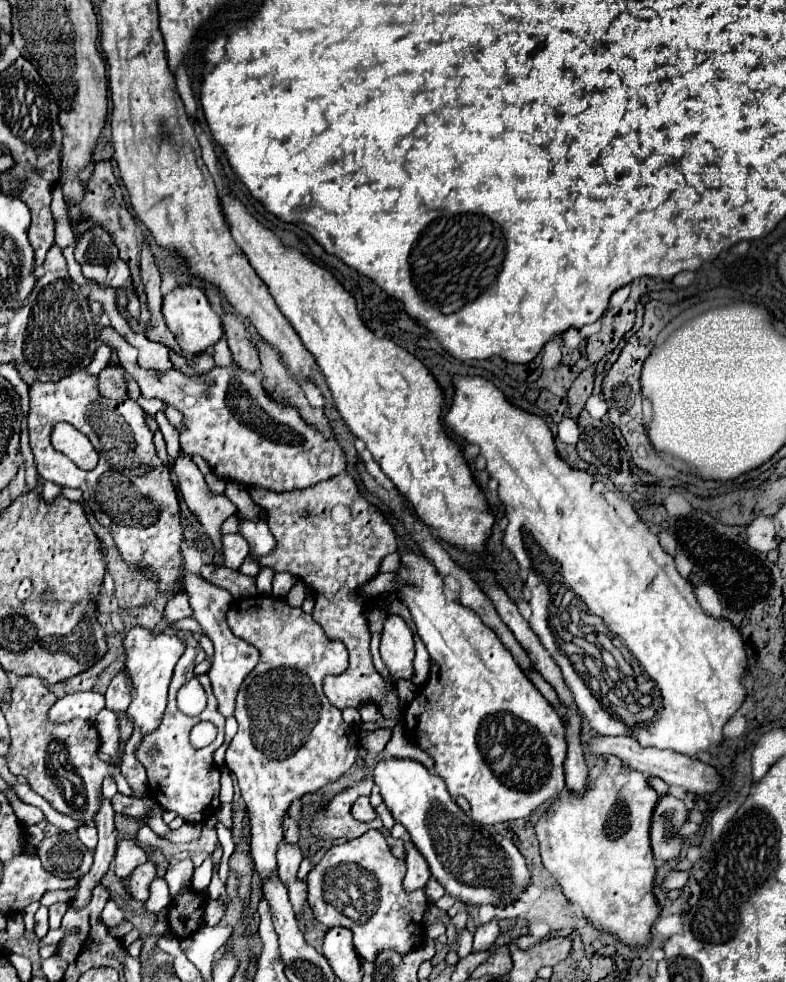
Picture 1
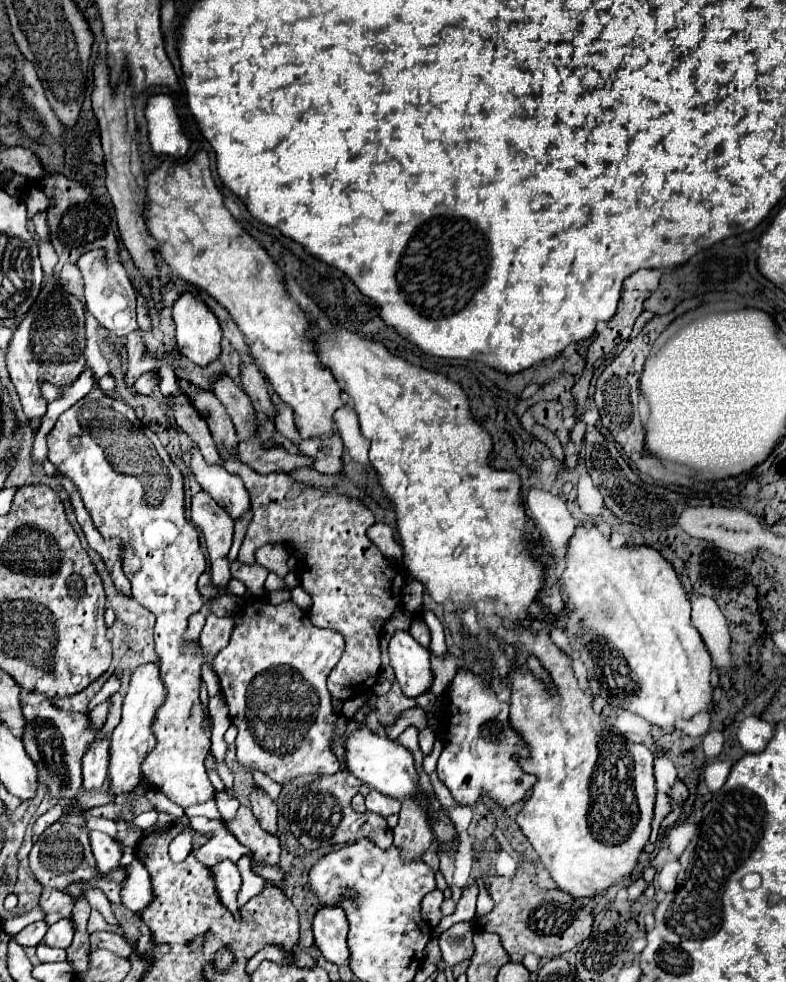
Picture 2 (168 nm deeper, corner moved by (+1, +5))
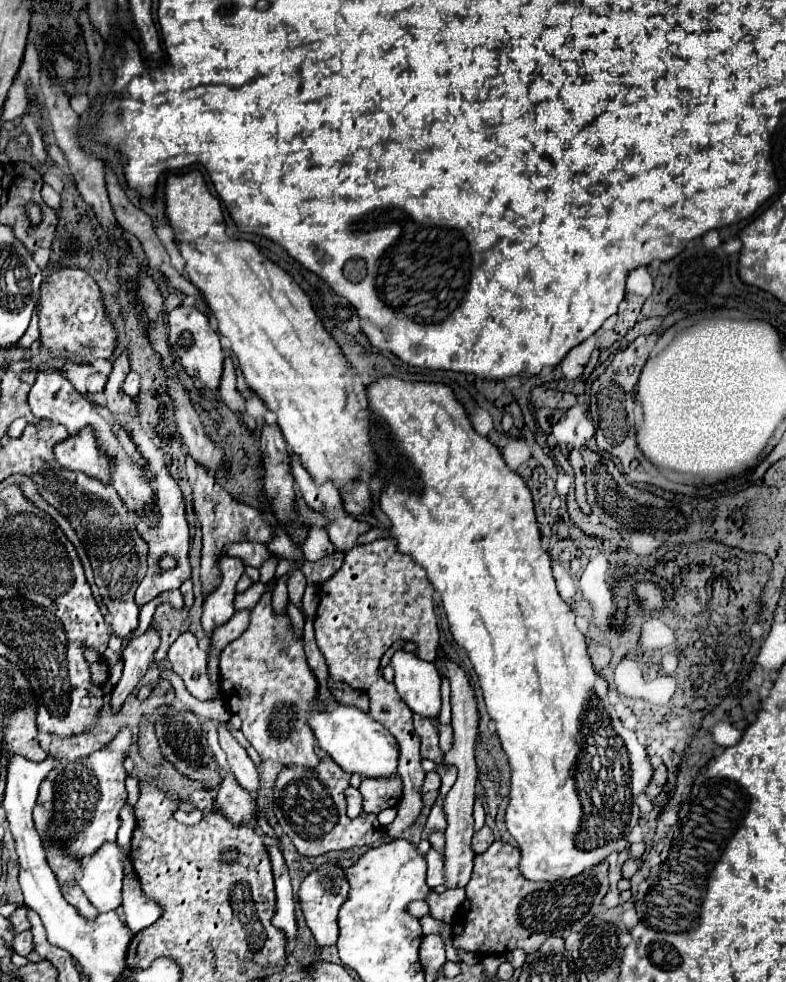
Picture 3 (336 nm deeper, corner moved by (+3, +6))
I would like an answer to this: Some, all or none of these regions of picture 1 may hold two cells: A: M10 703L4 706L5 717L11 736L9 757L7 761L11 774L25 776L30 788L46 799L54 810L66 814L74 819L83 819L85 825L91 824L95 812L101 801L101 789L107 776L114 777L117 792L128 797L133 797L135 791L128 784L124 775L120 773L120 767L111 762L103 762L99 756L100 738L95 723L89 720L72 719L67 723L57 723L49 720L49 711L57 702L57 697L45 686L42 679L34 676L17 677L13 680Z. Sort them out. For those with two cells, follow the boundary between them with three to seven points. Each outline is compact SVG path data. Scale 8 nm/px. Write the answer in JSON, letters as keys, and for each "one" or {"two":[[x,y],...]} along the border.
{"A":"one"}

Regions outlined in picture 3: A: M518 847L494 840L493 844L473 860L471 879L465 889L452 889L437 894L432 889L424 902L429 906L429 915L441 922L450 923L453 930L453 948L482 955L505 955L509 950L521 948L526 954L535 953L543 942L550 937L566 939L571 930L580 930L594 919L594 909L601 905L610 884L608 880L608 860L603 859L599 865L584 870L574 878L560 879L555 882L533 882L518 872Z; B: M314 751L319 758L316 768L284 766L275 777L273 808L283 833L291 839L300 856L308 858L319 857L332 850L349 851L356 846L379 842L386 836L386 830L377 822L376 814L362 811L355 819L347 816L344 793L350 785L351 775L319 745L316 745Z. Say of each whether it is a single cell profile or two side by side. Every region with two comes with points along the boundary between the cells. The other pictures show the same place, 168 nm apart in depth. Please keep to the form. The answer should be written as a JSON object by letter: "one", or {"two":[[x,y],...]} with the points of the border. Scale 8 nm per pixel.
{"A":{"two":[[465,889],[465,899],[454,912],[450,923]]},"B":"one"}

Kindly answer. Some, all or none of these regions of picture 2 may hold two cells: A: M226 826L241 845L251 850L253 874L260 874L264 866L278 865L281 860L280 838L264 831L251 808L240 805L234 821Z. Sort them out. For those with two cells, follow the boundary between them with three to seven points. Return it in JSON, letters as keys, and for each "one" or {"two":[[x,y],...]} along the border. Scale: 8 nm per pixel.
{"A":"one"}

